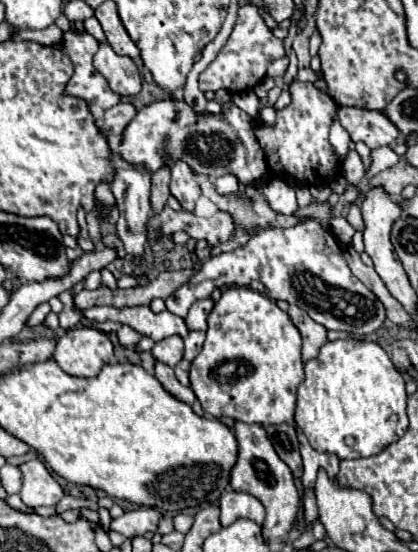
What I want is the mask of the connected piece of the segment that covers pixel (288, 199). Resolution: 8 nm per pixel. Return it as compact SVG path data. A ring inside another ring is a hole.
M272 177L272 181L262 187L262 193L276 213L292 215L298 209L294 185L290 181L284 181L284 177Z

